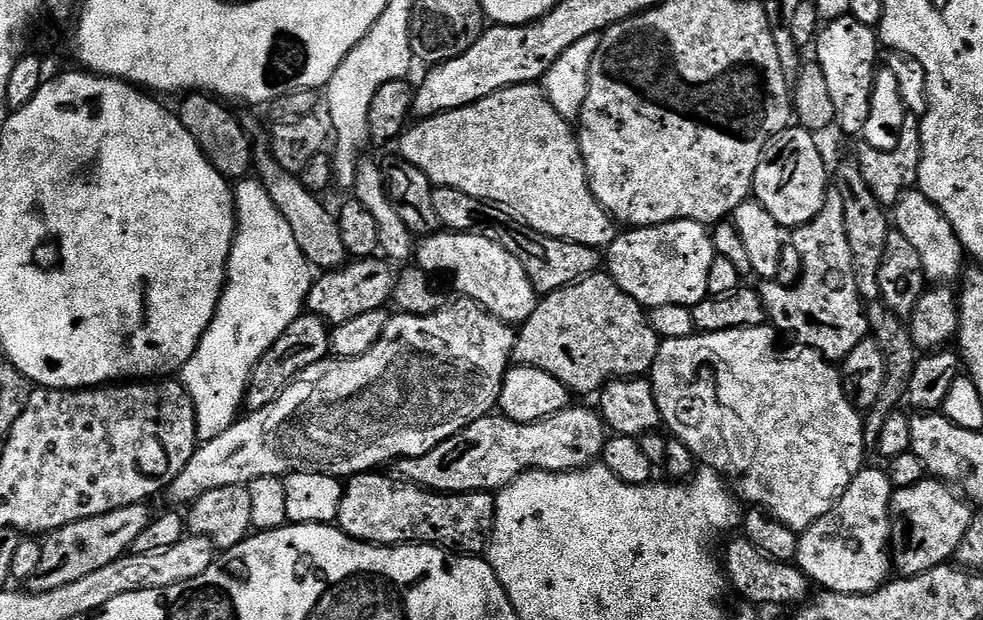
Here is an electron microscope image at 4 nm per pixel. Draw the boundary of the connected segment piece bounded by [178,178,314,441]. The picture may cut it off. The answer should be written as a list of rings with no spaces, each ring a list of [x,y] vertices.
[[[245,178],[239,181],[235,185],[234,195],[236,237],[232,240],[224,292],[216,307],[212,325],[204,331],[200,345],[178,373],[185,390],[192,396],[196,411],[196,434],[201,441],[218,438],[218,434],[222,434],[222,430],[230,430],[230,426],[241,415],[244,392],[252,377],[252,368],[262,358],[262,354],[266,354],[266,350],[278,342],[290,322],[294,322],[305,311],[314,279],[312,265],[302,254],[298,242],[294,242],[294,230],[290,230],[290,222],[286,222],[259,179]]]

